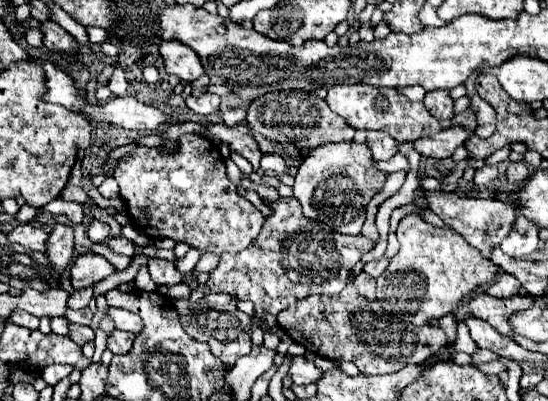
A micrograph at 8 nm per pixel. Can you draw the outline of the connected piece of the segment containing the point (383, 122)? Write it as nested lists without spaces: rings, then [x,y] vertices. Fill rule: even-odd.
[[[363,83],[335,85],[335,87],[329,89],[325,101],[351,127],[357,127],[357,129],[381,129],[381,131],[387,131],[397,141],[415,141],[419,137],[437,133],[439,129],[447,129],[451,125],[463,125],[463,129],[473,133],[475,131],[475,123],[477,123],[475,121],[475,113],[471,113],[471,109],[465,109],[463,113],[457,113],[451,121],[435,121],[435,117],[431,117],[431,113],[427,113],[423,103],[413,103],[405,95],[401,95],[397,89],[391,89],[391,87],[377,89],[377,87],[363,85]]]

